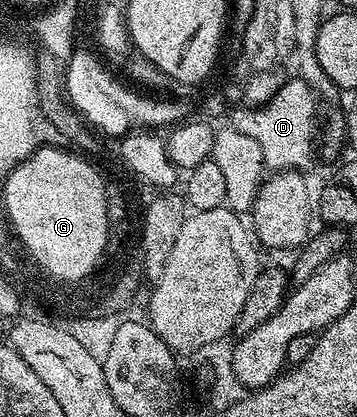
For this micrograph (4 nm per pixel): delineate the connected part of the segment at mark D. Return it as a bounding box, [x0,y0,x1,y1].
[227,76,318,172]

